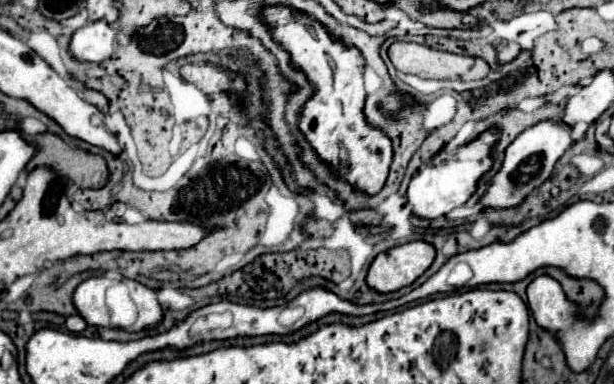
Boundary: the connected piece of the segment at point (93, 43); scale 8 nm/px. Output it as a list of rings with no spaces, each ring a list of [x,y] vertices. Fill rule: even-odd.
[[[105,20],[89,22],[73,34],[69,52],[83,62],[103,62],[117,48],[117,34],[119,28],[113,28]]]

